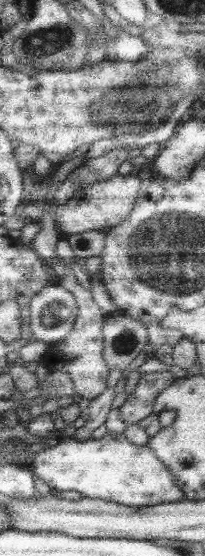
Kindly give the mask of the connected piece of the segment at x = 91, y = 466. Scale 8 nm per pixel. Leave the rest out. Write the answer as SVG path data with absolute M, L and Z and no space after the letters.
M108 433L102 440L68 438L54 447L45 447L32 465L38 478L58 491L76 491L83 497L108 500L124 506L146 508L187 501L175 473L149 447L134 444L126 434Z

